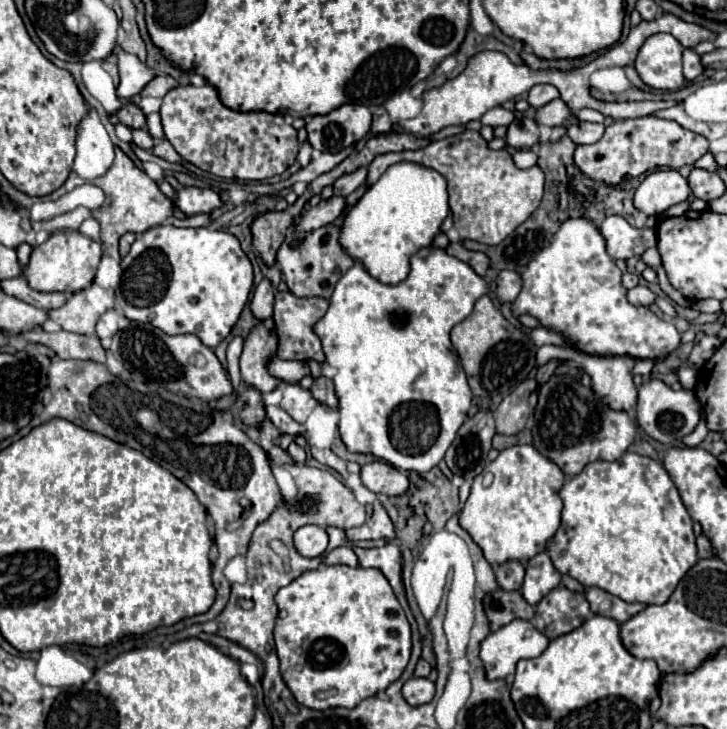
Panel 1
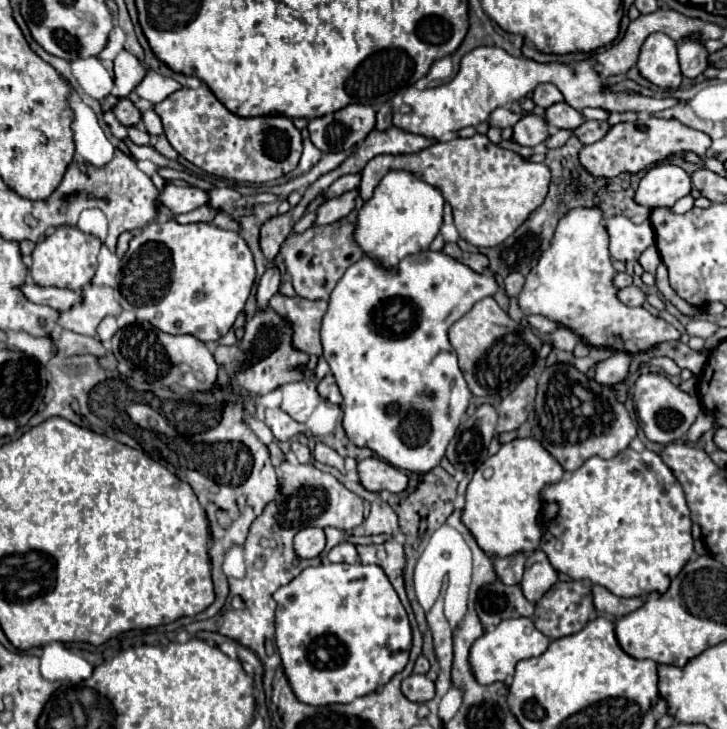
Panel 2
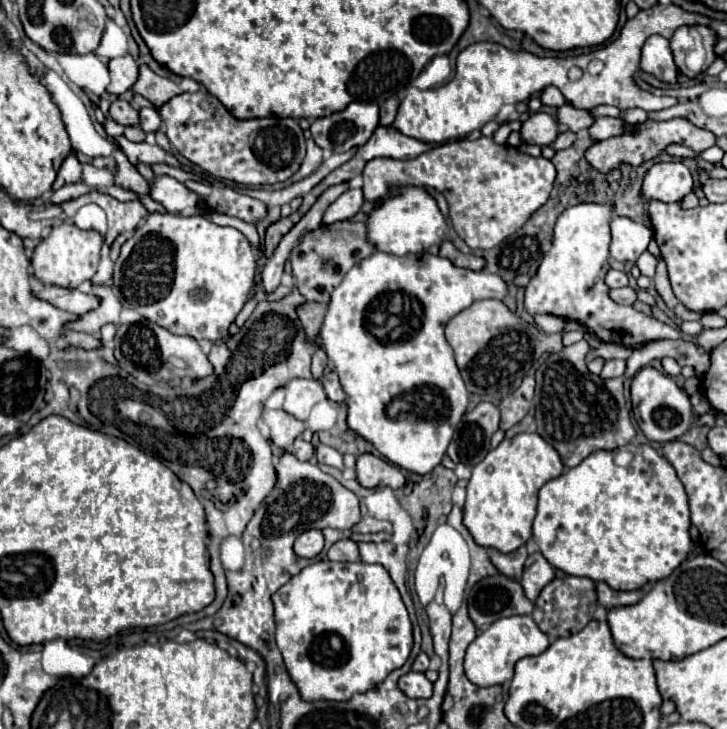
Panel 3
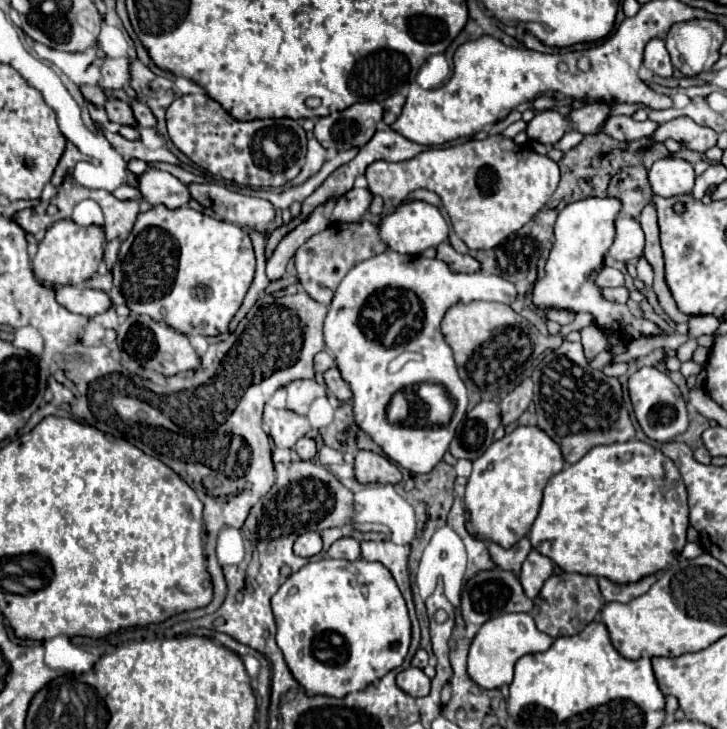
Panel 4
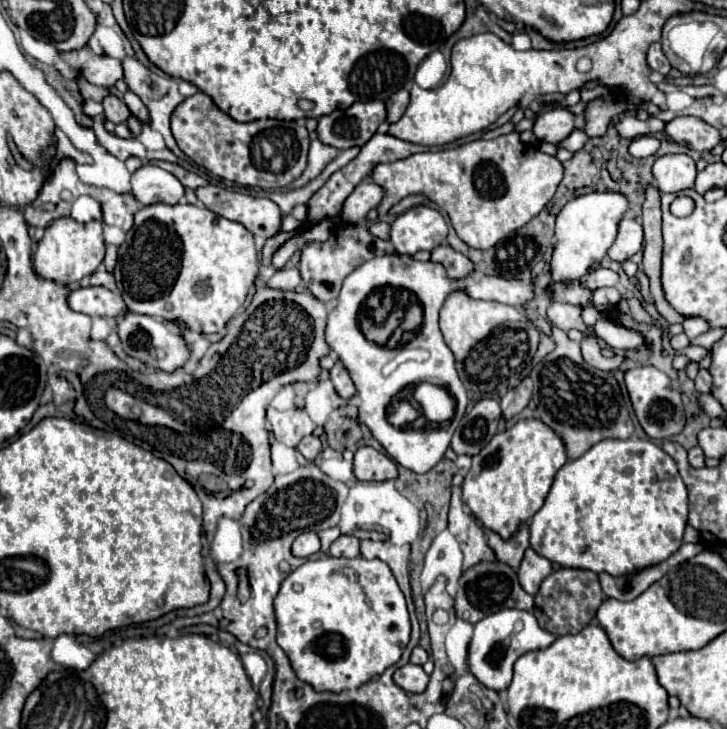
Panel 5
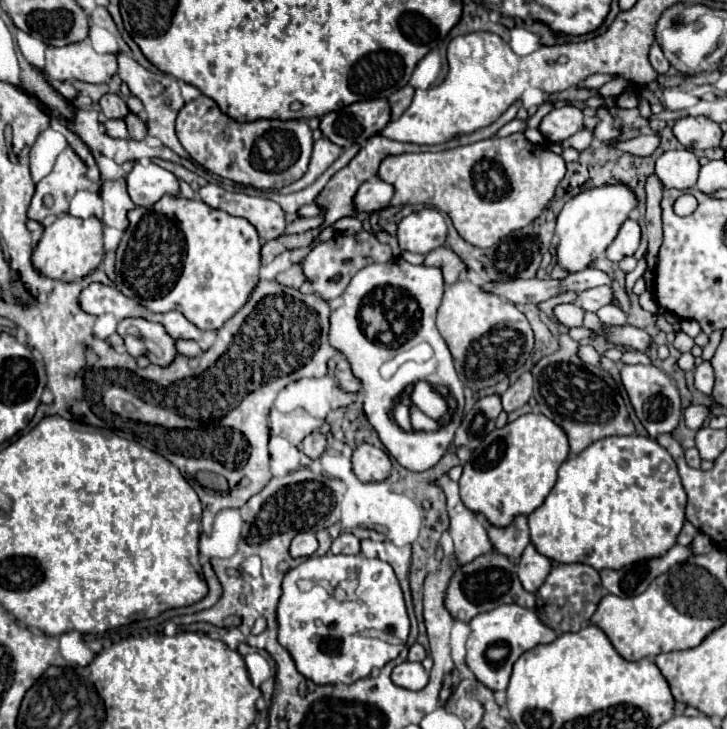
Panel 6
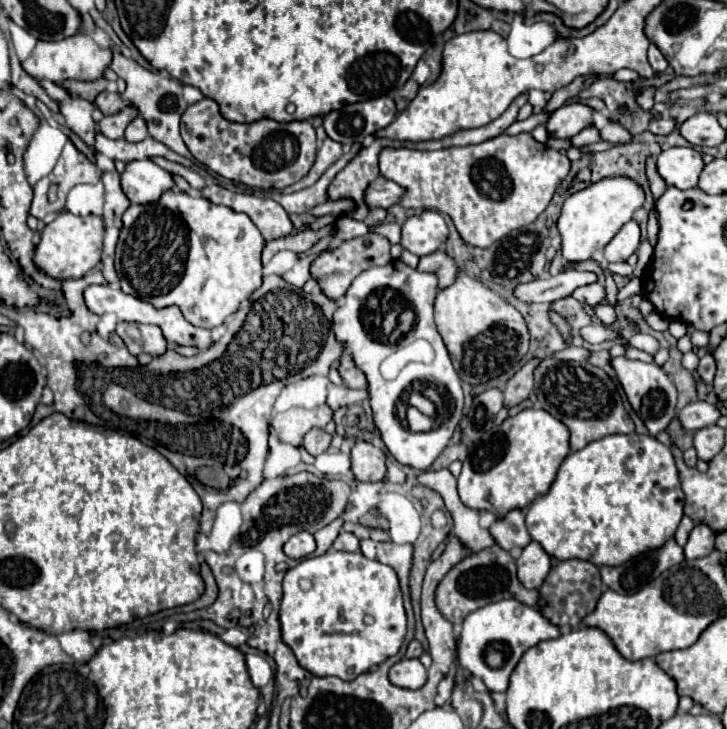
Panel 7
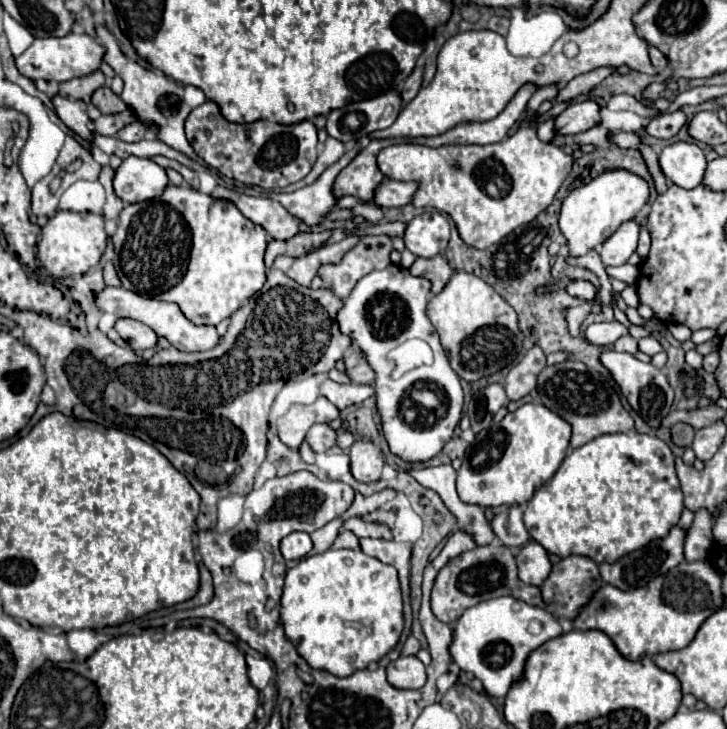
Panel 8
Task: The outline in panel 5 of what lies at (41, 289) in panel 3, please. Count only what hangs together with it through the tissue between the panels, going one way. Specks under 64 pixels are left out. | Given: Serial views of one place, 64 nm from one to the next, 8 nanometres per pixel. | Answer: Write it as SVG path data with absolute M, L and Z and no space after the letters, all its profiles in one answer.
M86 286L86 288L74 288L70 292L70 308L76 312L88 314L88 316L114 316L118 318L120 312L126 310L126 304L120 294L114 294L112 290L104 286Z

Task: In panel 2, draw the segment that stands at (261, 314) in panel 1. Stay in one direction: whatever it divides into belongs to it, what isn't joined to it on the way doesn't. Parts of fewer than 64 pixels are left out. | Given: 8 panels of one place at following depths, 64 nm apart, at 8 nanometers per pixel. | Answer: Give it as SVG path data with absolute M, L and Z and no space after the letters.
M278 266L266 268L264 276L260 278L260 286L258 286L258 306L266 308L268 300L278 292L280 288L280 270Z

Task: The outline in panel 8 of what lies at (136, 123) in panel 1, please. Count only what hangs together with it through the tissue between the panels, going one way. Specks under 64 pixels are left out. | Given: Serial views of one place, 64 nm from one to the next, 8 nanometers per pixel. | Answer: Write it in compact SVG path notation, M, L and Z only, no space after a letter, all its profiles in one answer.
M108 86L98 88L92 94L92 104L102 112L102 114L118 114L124 112L128 106L122 102L120 96L116 96Z

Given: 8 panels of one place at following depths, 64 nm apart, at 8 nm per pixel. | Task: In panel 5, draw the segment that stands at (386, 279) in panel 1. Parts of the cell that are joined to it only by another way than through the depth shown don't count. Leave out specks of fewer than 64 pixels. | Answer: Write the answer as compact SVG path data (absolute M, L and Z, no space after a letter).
M428 206L410 208L390 224L390 240L396 252L408 256L420 250L434 250L446 242L446 234L444 216Z

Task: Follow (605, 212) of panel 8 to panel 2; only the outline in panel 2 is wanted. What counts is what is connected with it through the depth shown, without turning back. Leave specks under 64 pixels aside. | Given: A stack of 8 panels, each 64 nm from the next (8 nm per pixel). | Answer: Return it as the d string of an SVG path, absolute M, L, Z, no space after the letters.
M572 208L570 212L566 212L560 218L550 248L546 252L542 252L538 264L526 276L526 284L518 296L522 312L526 316L540 314L554 322L560 322L566 328L572 328L576 334L580 334L582 340L586 340L590 346L612 348L612 350L620 350L620 352L628 352L628 354L648 350L660 342L678 340L680 332L674 326L670 326L662 318L652 316L644 308L630 308L616 298L618 288L612 282L616 270L610 262L608 232L606 232L606 226L602 220L604 220L604 216L602 216L602 210L598 210L598 208Z

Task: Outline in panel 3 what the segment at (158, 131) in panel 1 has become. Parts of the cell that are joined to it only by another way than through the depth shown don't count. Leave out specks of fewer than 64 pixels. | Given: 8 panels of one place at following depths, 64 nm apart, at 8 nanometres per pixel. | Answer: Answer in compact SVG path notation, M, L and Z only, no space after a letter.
M140 108L138 116L140 116L140 128L144 132L156 132L160 128L160 124L162 124L160 114L154 108Z

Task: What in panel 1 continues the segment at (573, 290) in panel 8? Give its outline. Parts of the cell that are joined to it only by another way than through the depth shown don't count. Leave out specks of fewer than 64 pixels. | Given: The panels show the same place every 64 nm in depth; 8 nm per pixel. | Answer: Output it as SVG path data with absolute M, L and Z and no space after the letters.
M636 286L626 292L626 300L634 306L650 306L654 302L654 298L656 298L654 292L646 286Z

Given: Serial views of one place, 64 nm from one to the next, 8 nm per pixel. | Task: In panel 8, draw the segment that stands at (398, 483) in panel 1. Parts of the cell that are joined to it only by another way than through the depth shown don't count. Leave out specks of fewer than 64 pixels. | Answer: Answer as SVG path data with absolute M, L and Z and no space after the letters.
M356 440L350 448L350 470L358 482L380 480L384 454L378 446L366 440Z

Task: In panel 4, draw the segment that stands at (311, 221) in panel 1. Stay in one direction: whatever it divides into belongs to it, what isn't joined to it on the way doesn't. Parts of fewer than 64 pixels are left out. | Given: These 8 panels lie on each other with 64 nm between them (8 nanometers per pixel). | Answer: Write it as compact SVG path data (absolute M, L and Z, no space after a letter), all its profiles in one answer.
M352 188L350 192L346 192L336 204L334 204L334 212L332 212L332 220L334 222L354 222L360 220L370 204L372 204L370 190L368 188Z

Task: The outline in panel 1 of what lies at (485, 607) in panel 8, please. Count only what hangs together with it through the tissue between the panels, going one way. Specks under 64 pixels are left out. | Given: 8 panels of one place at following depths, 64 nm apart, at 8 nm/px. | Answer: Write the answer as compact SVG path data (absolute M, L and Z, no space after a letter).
M512 620L510 624L494 630L480 644L480 660L486 670L488 680L500 680L514 674L516 662L522 658L540 656L548 638L538 632L528 620Z

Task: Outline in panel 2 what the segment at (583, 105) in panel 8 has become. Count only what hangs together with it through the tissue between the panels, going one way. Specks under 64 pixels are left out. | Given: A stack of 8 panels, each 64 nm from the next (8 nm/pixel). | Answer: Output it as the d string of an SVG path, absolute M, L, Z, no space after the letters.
M526 114L516 126L514 126L514 142L522 146L538 146L548 140L548 122L544 116Z

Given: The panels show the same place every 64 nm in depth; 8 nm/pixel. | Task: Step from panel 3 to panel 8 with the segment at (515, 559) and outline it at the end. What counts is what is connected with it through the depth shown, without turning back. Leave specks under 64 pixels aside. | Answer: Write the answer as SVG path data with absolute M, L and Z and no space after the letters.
M516 504L498 508L490 524L504 546L522 546L530 540L530 534L522 522L522 508Z

